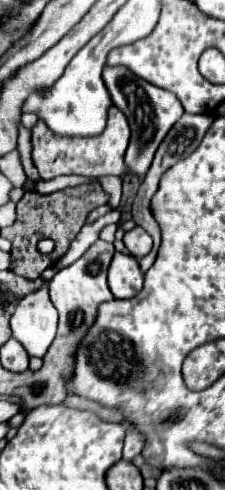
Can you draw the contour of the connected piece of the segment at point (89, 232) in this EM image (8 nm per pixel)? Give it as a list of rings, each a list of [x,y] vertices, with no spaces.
[[[113,210],[97,219],[94,224],[84,224],[82,230],[78,232],[76,240],[70,244],[68,252],[58,260],[56,266],[58,266],[58,268],[66,268],[66,266],[70,266],[72,262],[76,262],[76,260],[100,238],[100,230],[102,230],[105,225],[110,223],[118,224],[120,220],[121,212],[119,210]]]

